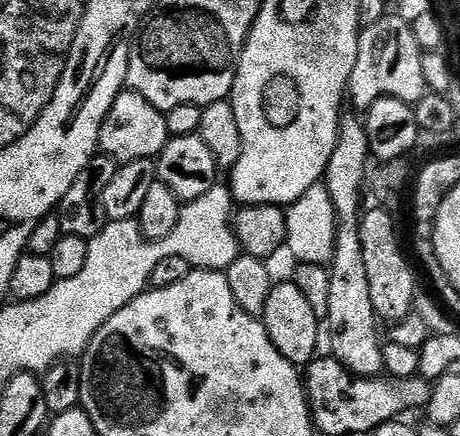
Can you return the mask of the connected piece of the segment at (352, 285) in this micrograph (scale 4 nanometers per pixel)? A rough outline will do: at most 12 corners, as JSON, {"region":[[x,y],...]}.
{"region":[[341,118],[323,184],[336,210],[326,331],[350,373],[385,374],[362,257],[370,171],[359,118]]}

